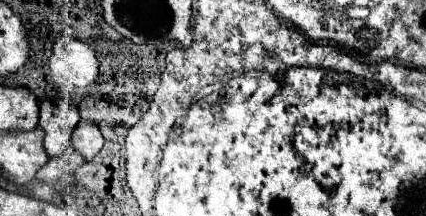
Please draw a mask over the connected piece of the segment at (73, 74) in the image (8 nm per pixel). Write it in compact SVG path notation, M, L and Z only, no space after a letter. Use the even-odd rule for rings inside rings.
M61 33L55 37L53 55L49 57L49 75L63 95L69 89L85 89L93 85L97 79L97 67L99 67L99 61L95 57L95 51L87 43L79 41L75 35L69 35L69 33Z

